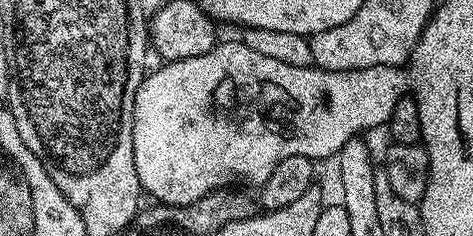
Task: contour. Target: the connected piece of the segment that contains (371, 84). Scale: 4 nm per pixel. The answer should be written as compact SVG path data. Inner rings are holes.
M223 41L216 42L213 49L209 49L209 53L201 53L201 57L185 57L185 61L173 61L172 63L164 62L163 67L159 67L155 72L152 70L150 73L144 74L141 85L137 89L137 97L135 98L135 108L133 109L133 161L137 165L137 177L139 178L140 188L144 192L147 191L152 195L154 202L159 205L165 204L168 200L171 202L187 202L188 199L195 199L197 195L202 195L203 191L209 187L219 186L219 183L224 183L224 180L231 179L234 176L242 176L243 178L259 179L263 183L269 181L269 173L273 173L273 169L277 169L277 165L281 165L281 161L285 161L285 157L305 157L312 161L320 161L319 159L327 159L330 157L338 156L339 150L347 144L347 140L356 138L359 131L367 131L370 127L378 125L385 125L389 121L389 117L393 113L393 105L397 105L397 101L403 98L402 92L397 91L399 85L393 79L385 79L379 81L380 72L376 68L370 67L369 69L361 69L360 71L325 71L322 69L316 70L316 75L311 75L306 79L306 74L301 73L300 68L293 65L285 65L285 61L273 61L273 57L265 57L265 53L257 53L254 49L249 49L249 45L245 45L241 41L235 43L223 43Z

